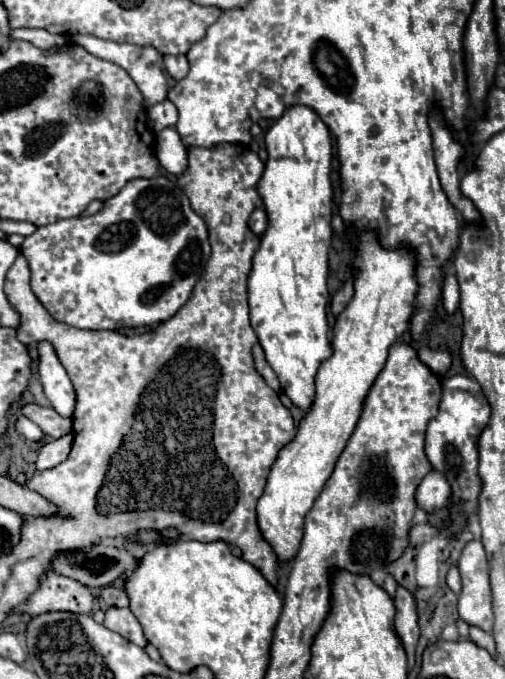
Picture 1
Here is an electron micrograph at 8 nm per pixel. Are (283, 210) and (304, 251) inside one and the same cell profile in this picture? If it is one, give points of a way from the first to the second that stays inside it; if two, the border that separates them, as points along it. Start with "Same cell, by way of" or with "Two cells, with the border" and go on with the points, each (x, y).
Same cell, by way of (296, 239), (308, 250)

